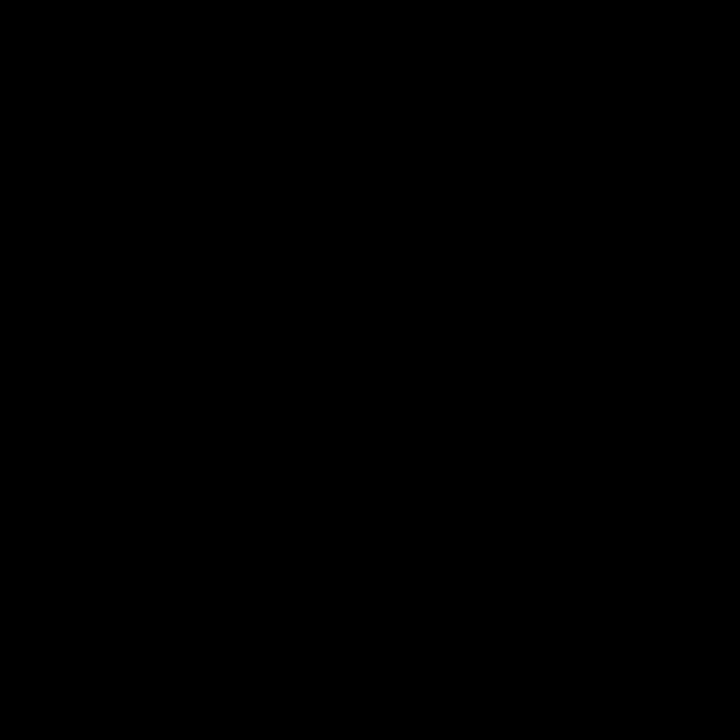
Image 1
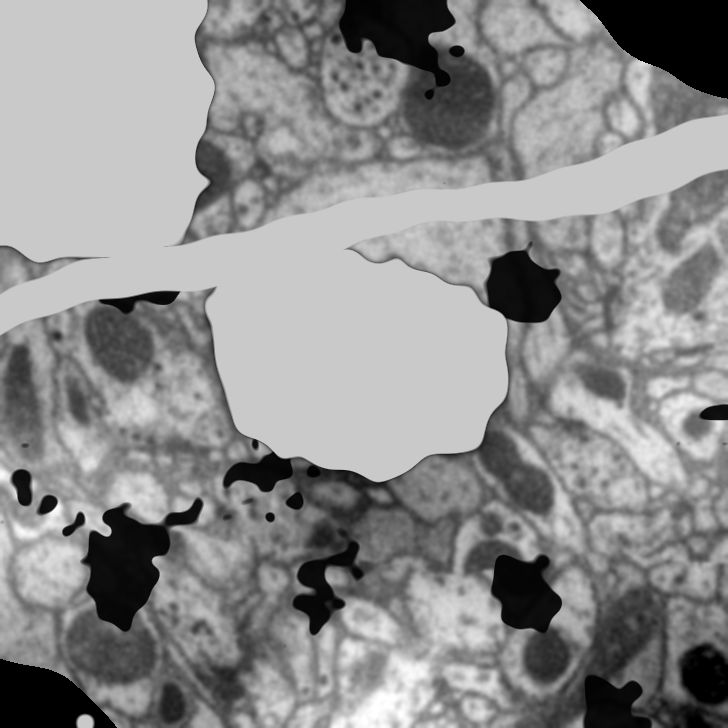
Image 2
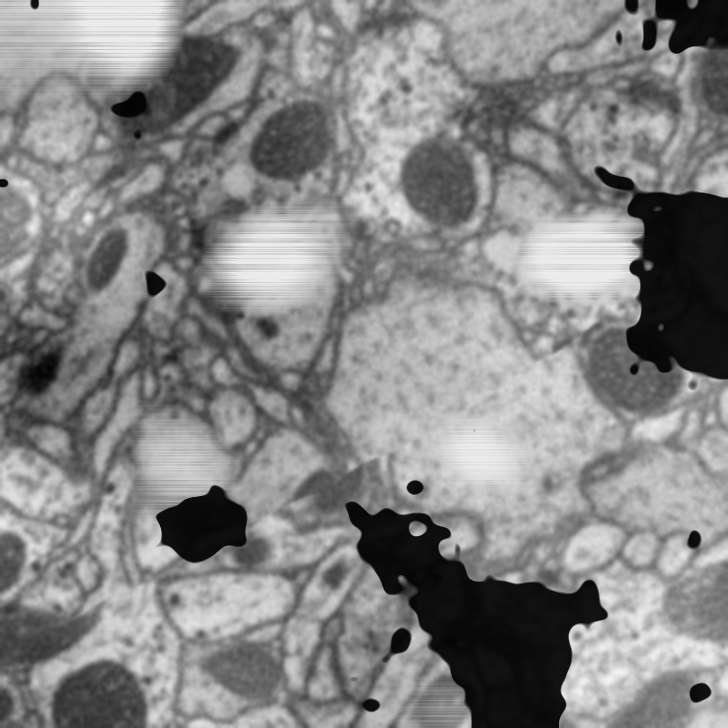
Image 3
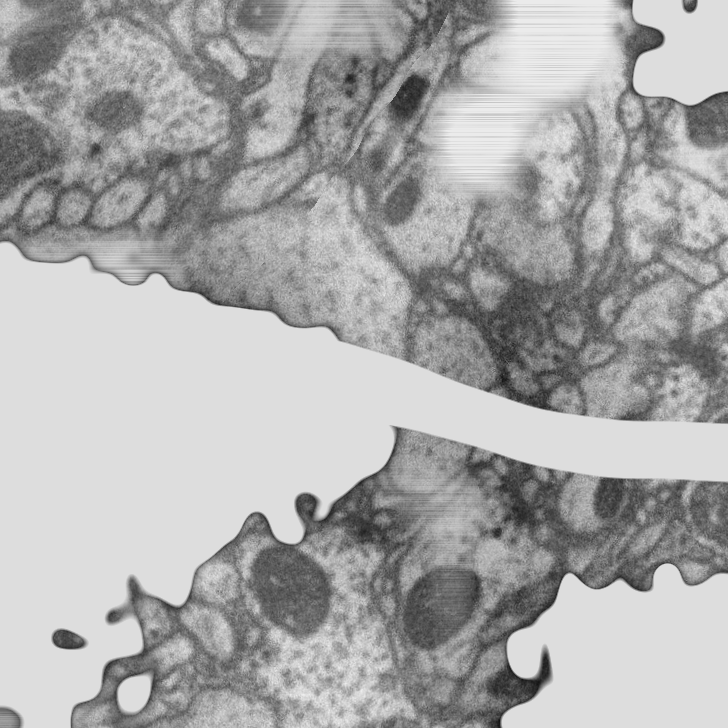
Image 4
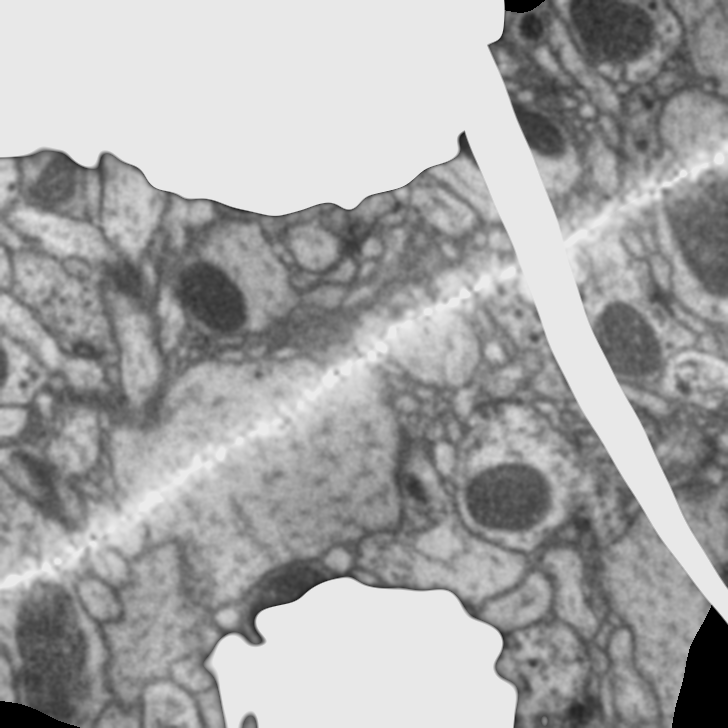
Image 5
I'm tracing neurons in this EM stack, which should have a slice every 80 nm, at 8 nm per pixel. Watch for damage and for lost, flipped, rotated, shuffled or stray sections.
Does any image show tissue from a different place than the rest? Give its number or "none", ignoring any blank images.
none

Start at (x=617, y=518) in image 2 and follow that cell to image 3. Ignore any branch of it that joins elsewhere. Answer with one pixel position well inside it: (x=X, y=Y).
(x=324, y=685)

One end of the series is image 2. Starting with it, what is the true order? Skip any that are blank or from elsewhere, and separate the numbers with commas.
2, 4, 3, 5

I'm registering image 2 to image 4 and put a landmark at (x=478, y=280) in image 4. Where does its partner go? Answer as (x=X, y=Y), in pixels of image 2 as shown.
(x=356, y=497)

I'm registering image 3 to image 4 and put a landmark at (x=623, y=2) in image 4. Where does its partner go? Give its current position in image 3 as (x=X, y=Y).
(x=113, y=666)

